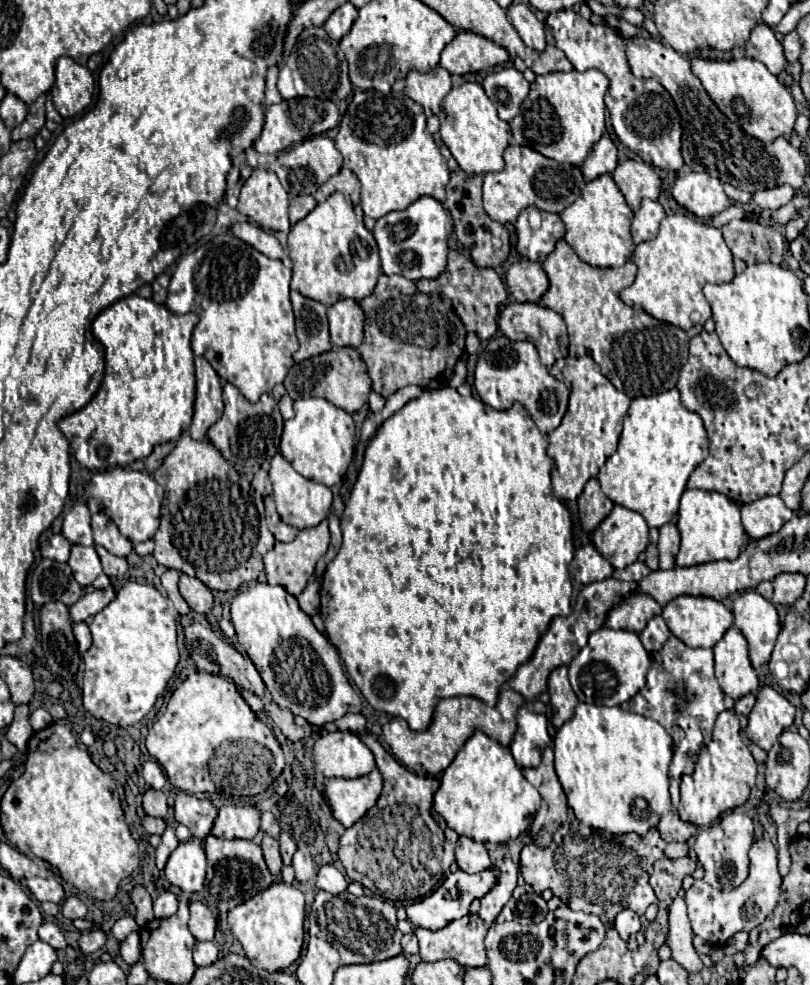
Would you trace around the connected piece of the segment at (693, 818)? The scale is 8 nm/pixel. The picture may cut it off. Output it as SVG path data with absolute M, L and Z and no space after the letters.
M734 711L720 713L710 743L698 755L696 769L692 773L694 789L682 793L682 803L678 807L680 819L696 827L704 827L710 825L720 813L744 805L756 781L756 771L758 771L756 761L740 737L740 725L736 713Z

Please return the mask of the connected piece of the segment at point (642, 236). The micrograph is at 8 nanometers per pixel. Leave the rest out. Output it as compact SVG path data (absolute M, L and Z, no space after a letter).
M644 199L642 207L634 213L632 219L632 239L634 243L642 243L646 239L654 239L658 233L658 223L664 219L664 207L658 201Z

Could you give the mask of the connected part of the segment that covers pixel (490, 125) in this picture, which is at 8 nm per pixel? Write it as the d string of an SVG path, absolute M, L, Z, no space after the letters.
M456 83L442 101L440 135L452 157L468 177L486 175L504 169L502 153L512 141L512 131L506 121L496 113L494 103L488 99L480 83Z

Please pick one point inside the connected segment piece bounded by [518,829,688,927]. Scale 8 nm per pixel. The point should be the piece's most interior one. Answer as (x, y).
(600, 873)

